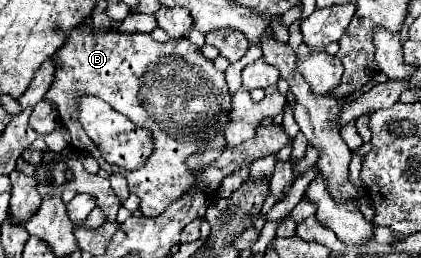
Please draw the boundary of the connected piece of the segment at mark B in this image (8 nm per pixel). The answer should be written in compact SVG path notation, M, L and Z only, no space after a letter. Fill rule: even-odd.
M90 19L80 23L66 35L66 43L56 51L54 61L54 79L50 89L46 91L46 101L54 103L62 125L68 129L72 137L72 147L90 153L98 165L110 173L120 173L120 167L114 167L102 159L94 143L88 139L84 129L78 125L76 111L72 99L78 93L90 93L110 103L116 111L124 113L138 127L146 127L154 135L154 153L138 171L124 171L124 179L128 181L130 193L140 197L138 211L144 217L160 215L172 201L176 201L188 187L200 185L208 197L214 197L220 181L240 169L242 165L266 157L270 153L278 153L288 137L282 127L258 127L256 135L246 143L224 149L222 157L206 167L204 175L196 179L188 167L184 165L186 157L194 151L206 147L222 147L222 131L230 111L230 95L224 81L224 73L212 67L212 61L204 59L198 53L198 47L188 39L172 39L166 43L158 43L150 33L120 33L114 27L94 29Z

